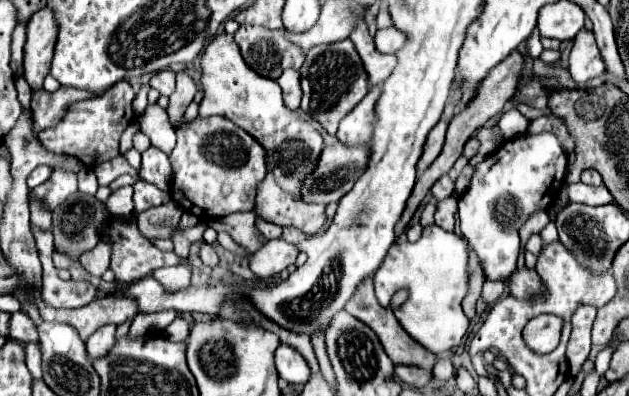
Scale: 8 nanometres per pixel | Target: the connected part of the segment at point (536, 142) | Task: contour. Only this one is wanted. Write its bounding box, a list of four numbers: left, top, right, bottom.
[459,132,567,280]

